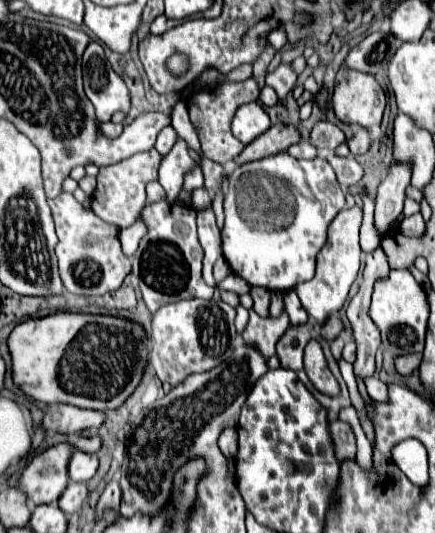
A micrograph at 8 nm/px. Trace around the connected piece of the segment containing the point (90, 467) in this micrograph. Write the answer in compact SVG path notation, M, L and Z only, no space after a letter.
M80 450L72 452L68 462L68 478L72 482L88 482L98 470L98 458L94 454L86 454Z

